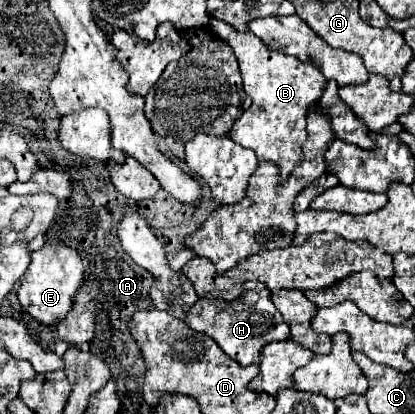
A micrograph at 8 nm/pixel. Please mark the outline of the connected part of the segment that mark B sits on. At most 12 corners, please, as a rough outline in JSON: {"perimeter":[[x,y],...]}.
{"perimeter":[[219,18],[253,100],[229,138],[273,162],[303,162],[323,74]]}

